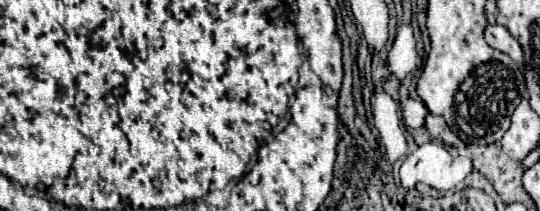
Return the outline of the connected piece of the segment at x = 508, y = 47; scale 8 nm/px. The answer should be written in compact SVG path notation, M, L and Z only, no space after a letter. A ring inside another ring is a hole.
M499 22L487 24L487 28L485 28L485 40L487 40L489 46L493 46L493 48L505 52L505 54L509 54L517 64L523 62L523 54L521 54L519 42Z

